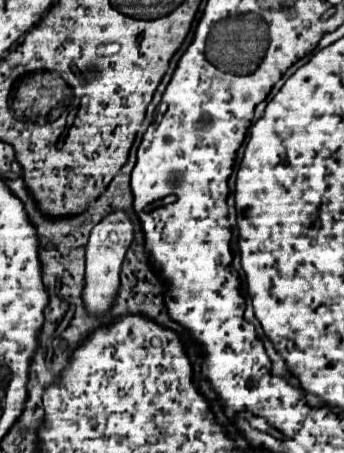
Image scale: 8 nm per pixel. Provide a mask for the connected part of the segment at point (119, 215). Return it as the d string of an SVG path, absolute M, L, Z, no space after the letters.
M111 211L97 227L93 227L87 243L87 285L85 285L85 307L89 313L105 313L119 289L119 271L127 247L133 239L133 223L125 211Z

